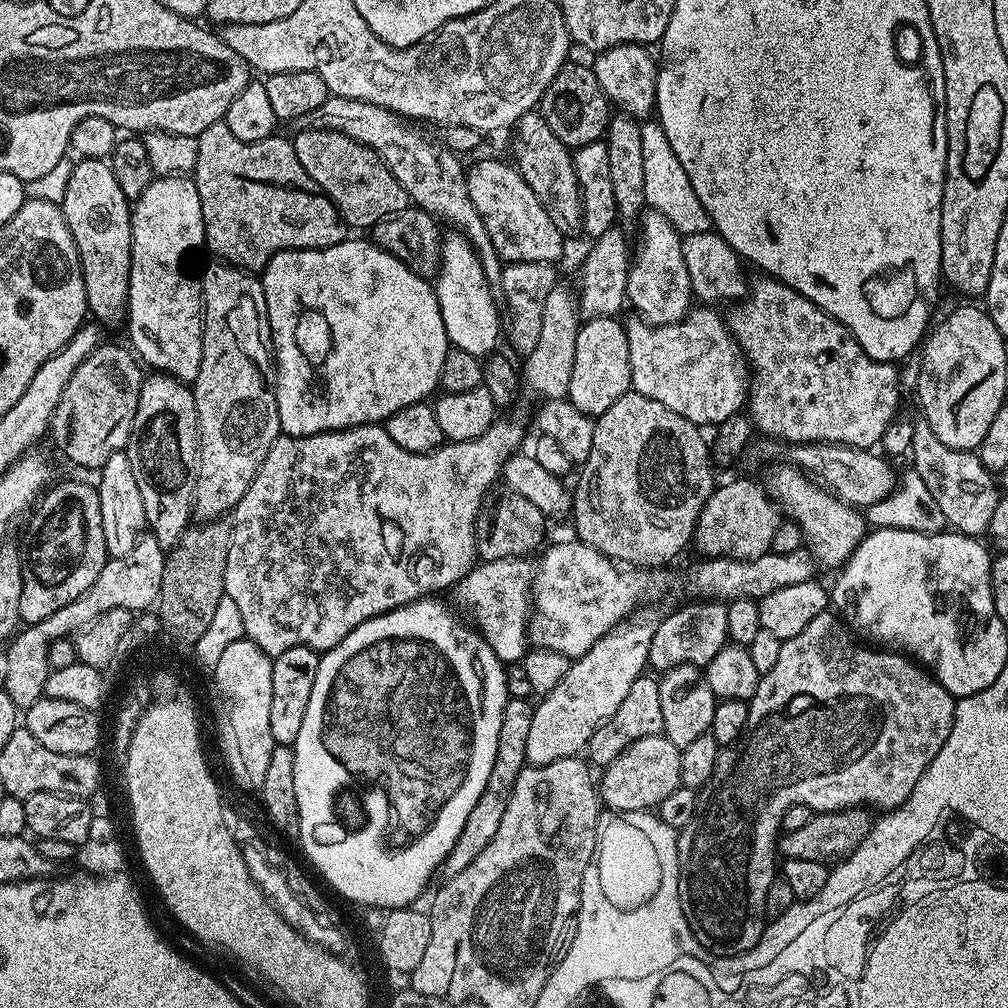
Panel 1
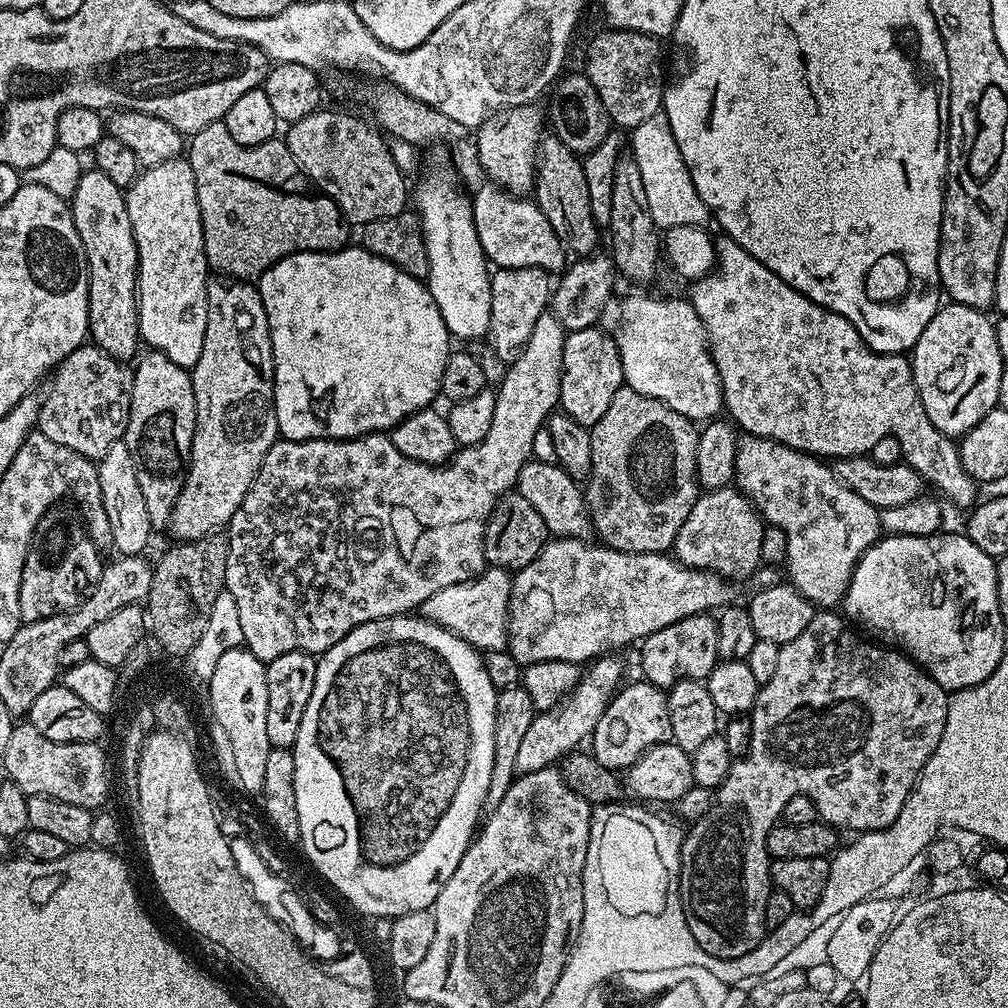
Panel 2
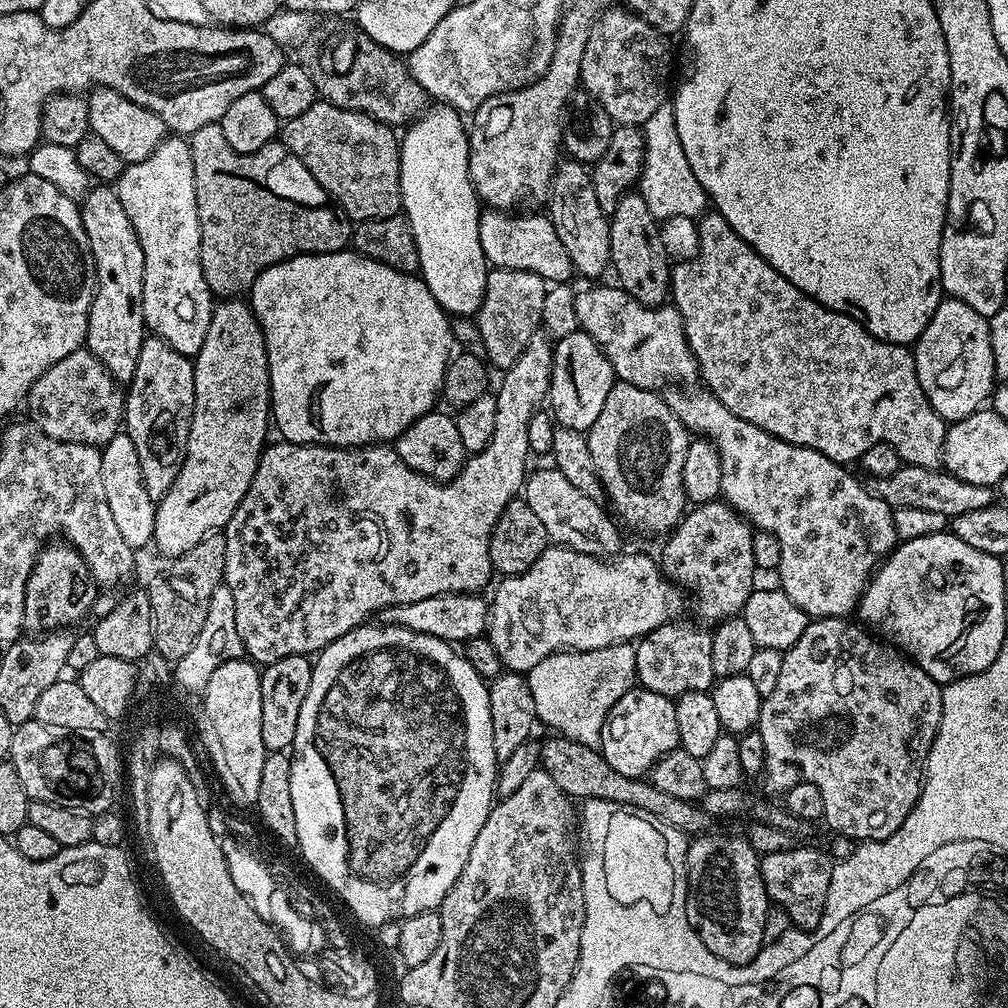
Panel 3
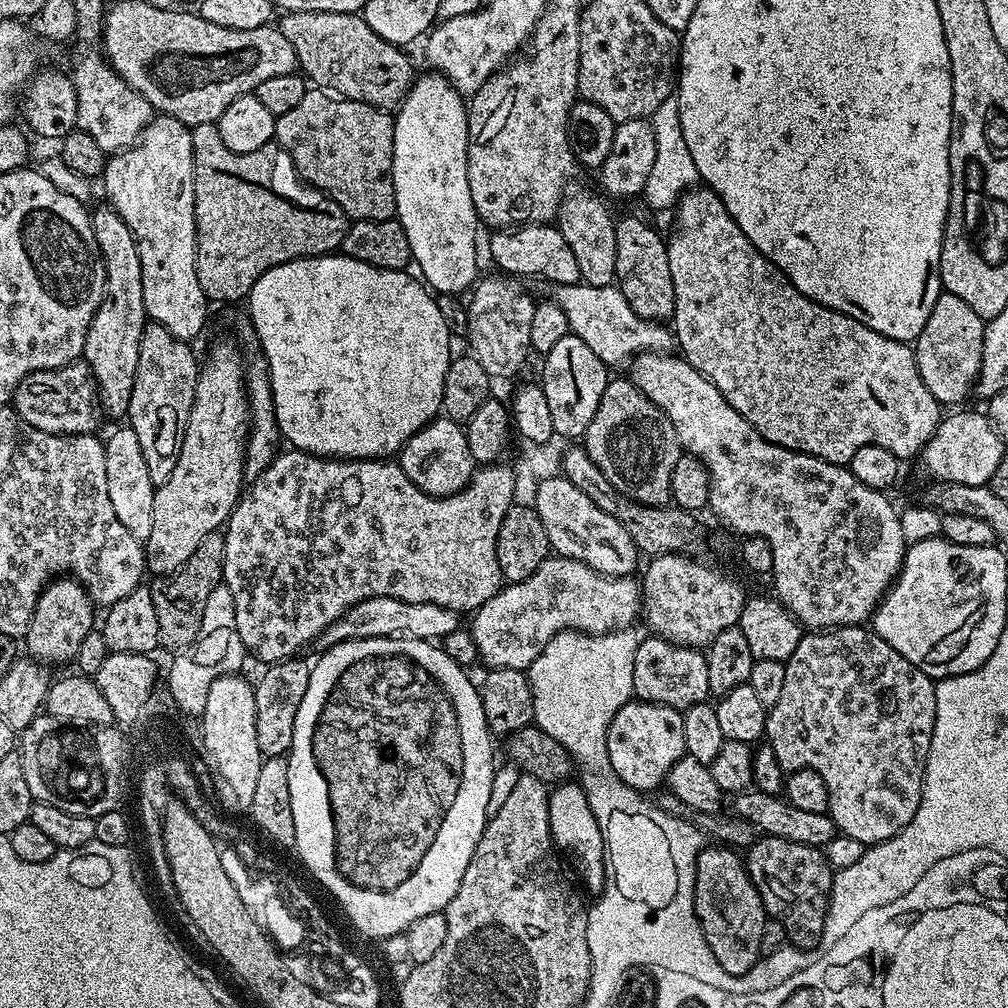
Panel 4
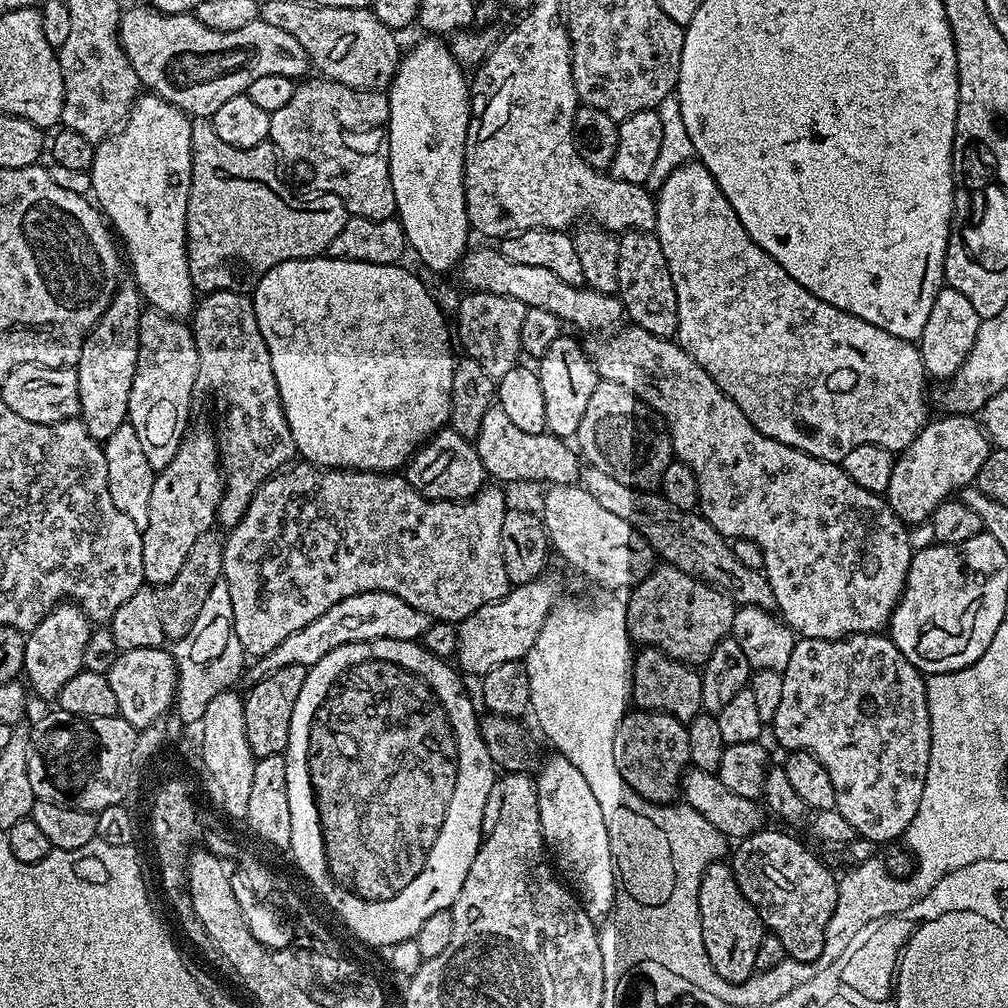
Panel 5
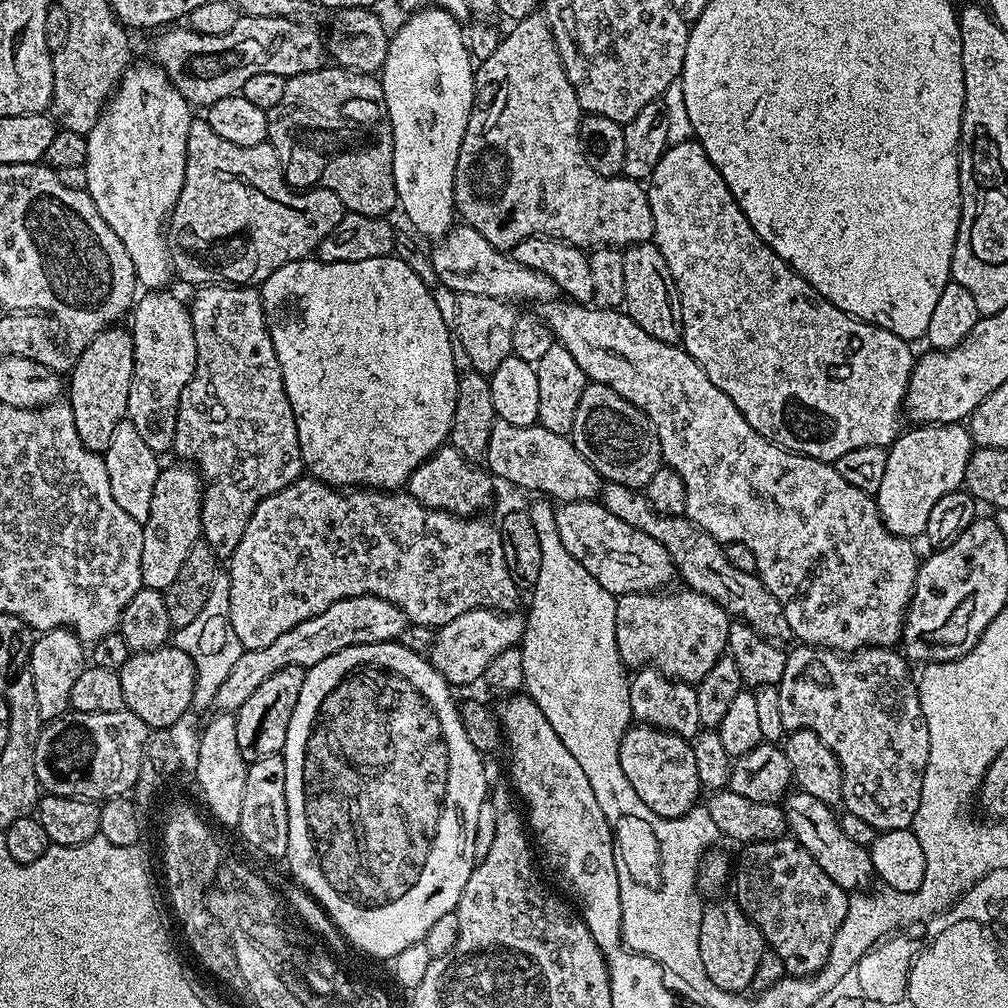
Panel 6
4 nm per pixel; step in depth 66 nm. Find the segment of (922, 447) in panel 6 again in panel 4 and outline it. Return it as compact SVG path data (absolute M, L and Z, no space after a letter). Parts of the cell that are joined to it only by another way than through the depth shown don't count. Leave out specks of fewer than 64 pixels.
M956 410L953 416L945 415L940 421L940 425L936 427L936 432L930 438L930 442L926 442L924 451L920 453L919 463L924 463L926 471L932 475L931 479L936 482L945 484L965 484L966 486L982 486L988 484L992 479L994 470L998 468L998 462L1002 462L1002 458L1006 455L1005 437L997 432L996 427L992 425L991 420L983 411L980 412L960 412L964 410Z

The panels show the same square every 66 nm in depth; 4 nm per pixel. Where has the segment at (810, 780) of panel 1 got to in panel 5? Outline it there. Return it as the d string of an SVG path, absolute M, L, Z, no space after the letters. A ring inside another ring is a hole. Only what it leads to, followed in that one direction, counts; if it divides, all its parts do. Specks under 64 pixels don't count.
M863 632L840 640L797 639L794 654L786 662L782 699L770 721L770 732L788 752L814 754L834 782L835 809L850 822L862 841L884 844L907 833L918 814L926 770L930 762L932 731L925 677L898 650L891 635ZM728 862L709 864L698 890L698 914L702 918L702 942L706 942L706 954L710 954L710 966L726 978L726 982L746 982L756 972L755 959L759 943L766 933L764 923L758 918L758 910L750 906L746 894L738 888L738 882Z

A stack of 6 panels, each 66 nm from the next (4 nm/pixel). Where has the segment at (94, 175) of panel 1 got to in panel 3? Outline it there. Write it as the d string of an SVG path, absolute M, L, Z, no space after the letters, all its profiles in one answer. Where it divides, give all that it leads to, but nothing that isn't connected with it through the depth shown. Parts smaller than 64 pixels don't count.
M92 186L80 204L82 226L86 230L86 238L90 238L90 250L94 254L96 267L96 293L92 296L92 305L88 315L88 335L86 347L88 351L106 366L117 385L127 386L134 378L134 366L138 366L138 354L142 350L142 342L146 335L144 311L142 310L142 290L144 289L144 255L142 242L138 242L138 234L126 218L126 210L118 198L115 187Z

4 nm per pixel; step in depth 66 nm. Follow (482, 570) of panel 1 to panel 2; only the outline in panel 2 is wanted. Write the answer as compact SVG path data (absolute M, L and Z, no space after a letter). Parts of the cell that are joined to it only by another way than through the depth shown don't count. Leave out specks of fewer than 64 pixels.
M488 566L473 580L434 590L434 594L420 604L418 612L425 620L450 630L477 650L502 652L508 646L508 603L511 593L512 576L509 569Z

